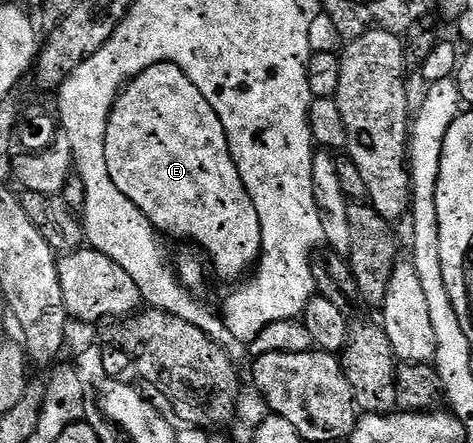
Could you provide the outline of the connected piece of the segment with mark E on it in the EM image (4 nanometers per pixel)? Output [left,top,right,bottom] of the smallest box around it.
[104,63,262,280]

